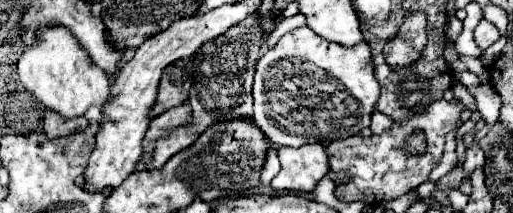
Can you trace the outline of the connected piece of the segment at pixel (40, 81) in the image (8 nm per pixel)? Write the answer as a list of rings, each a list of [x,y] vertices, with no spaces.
[[[60,24],[42,26],[36,30],[38,42],[28,46],[18,58],[18,74],[28,92],[32,92],[46,108],[56,110],[66,120],[84,116],[90,106],[102,106],[110,94],[106,72],[98,68],[72,32]]]

